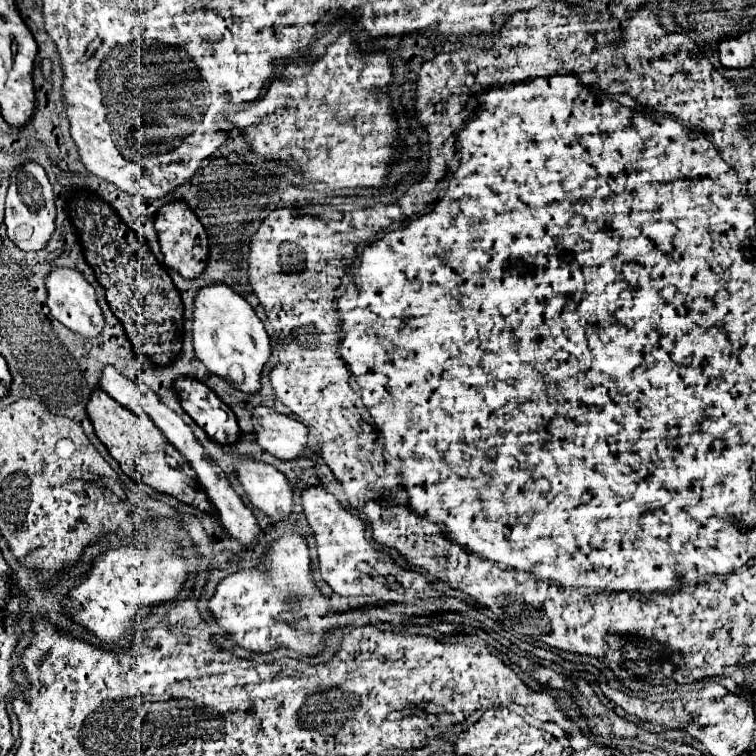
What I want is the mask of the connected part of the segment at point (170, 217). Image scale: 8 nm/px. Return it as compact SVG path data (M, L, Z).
M175 201L175 203L165 205L155 217L155 229L159 235L161 253L165 257L165 261L163 261L165 267L177 271L185 279L195 279L205 271L207 259L209 259L207 233L203 229L203 225L199 223L197 215L191 209L187 209L187 205L183 201Z

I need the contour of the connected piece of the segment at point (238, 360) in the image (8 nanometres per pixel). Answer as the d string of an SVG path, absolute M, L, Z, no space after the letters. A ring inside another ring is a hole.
M223 283L203 287L195 297L193 345L209 373L225 379L243 393L259 393L261 373L271 357L271 339L251 305Z

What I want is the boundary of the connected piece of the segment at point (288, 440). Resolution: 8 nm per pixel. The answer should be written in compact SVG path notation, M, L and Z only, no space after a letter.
M259 405L253 415L253 425L259 447L277 459L295 461L307 451L307 427L289 415Z

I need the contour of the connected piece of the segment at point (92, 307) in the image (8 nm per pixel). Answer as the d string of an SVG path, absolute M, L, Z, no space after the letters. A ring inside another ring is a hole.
M61 267L61 269L55 269L53 273L49 273L47 277L47 305L51 309L51 315L61 321L65 327L69 327L73 333L79 333L87 339L91 337L97 337L101 335L103 331L103 325L105 325L105 317L103 317L103 311L101 307L97 305L97 295L95 295L95 289L85 281L85 277L75 271L75 269L67 269L67 267Z

